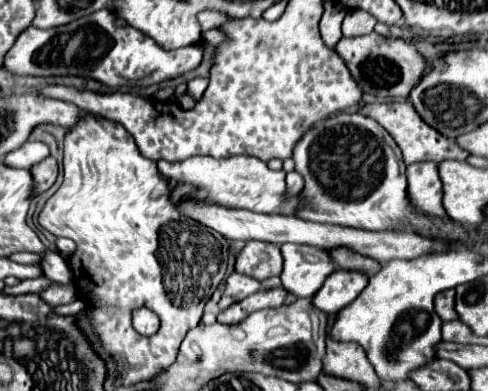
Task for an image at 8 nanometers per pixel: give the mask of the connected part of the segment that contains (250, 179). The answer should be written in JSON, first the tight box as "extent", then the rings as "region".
{"extent":[157,155,297,215],"region":[[[195,155],[173,163],[159,159],[157,167],[163,177],[175,179],[183,185],[191,185],[197,191],[205,193],[205,199],[209,203],[217,203],[233,209],[249,209],[257,213],[283,213],[283,215],[293,215],[297,209],[297,197],[293,197],[293,205],[281,203],[281,195],[285,191],[283,171],[273,171],[267,167],[265,161],[249,155],[233,155],[227,159]]]}

